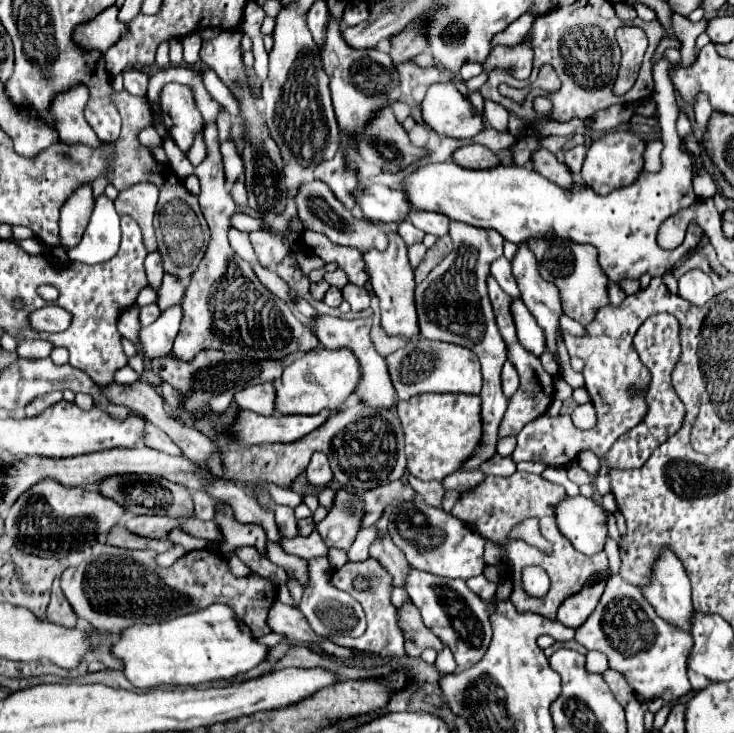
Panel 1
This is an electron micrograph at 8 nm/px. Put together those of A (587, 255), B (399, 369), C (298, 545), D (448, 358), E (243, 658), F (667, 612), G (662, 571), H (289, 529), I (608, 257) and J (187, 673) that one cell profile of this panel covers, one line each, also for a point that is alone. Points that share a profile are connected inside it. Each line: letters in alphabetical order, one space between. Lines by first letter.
A
B D
C
E J
F G
H
I

